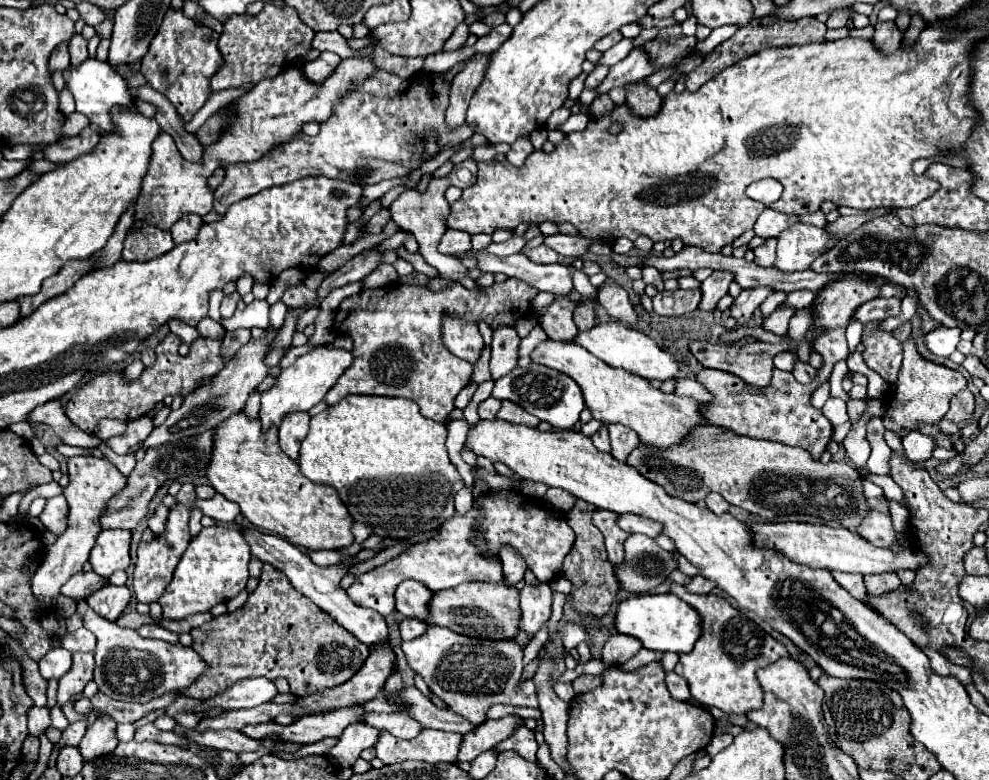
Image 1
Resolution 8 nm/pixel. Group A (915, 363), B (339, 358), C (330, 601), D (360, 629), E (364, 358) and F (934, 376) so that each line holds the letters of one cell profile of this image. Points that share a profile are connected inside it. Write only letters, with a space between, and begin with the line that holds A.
A F
B
C D
E

